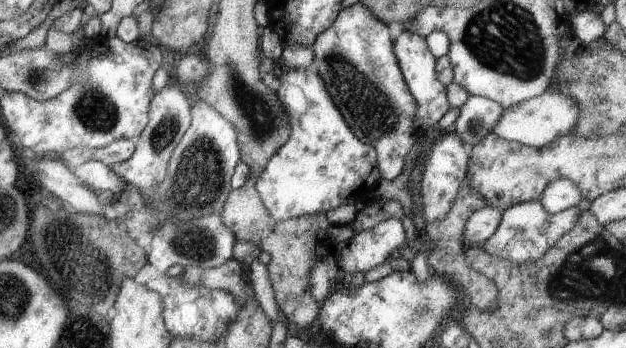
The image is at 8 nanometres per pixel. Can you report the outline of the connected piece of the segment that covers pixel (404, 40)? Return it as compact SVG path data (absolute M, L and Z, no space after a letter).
M403 29L396 32L395 38L394 52L396 52L401 70L404 71L405 82L408 83L409 90L412 91L419 103L416 125L419 127L421 136L423 136L427 128L439 122L450 109L447 87L441 82L439 72L435 72L435 57L427 50L427 42L425 42L424 36Z

